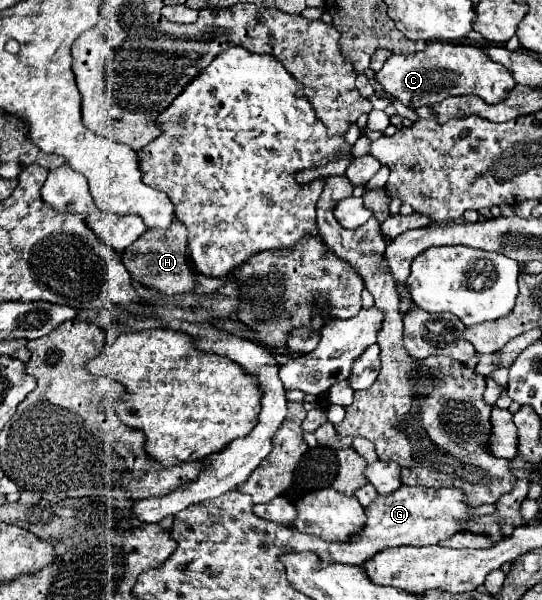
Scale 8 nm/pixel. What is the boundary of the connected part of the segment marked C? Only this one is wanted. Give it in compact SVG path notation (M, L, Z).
M428 42L424 50L412 52L412 54L392 54L384 66L374 76L380 84L386 96L382 98L382 104L390 104L392 98L398 98L404 106L420 108L420 106L432 106L448 96L466 96L474 94L486 100L486 104L498 104L502 102L508 92L514 88L514 78L502 64L496 64L490 60L490 56L472 44L454 44L454 42Z

